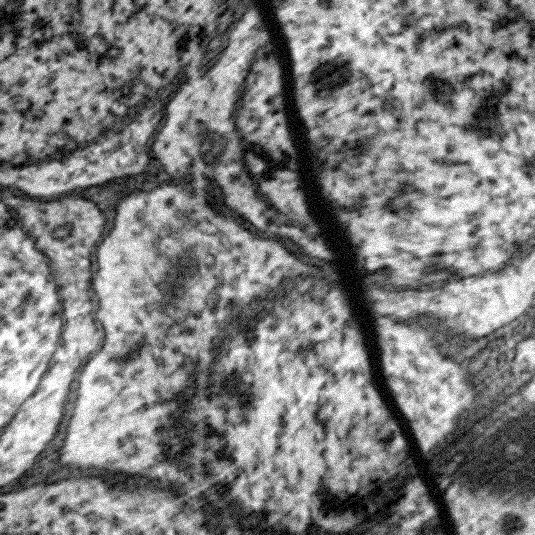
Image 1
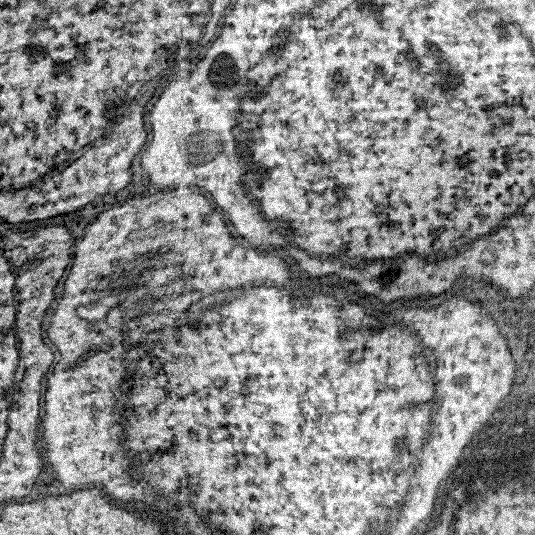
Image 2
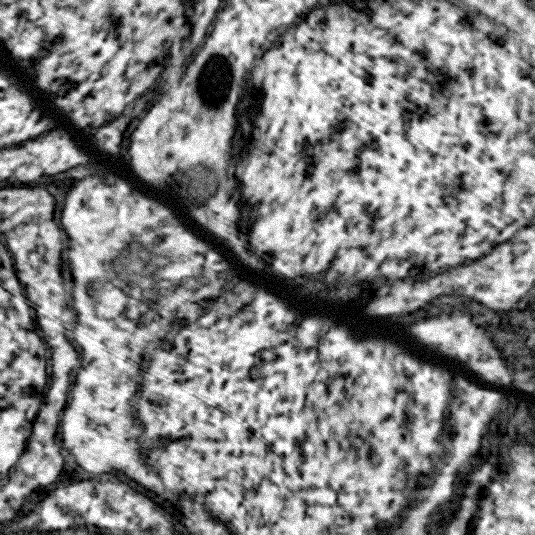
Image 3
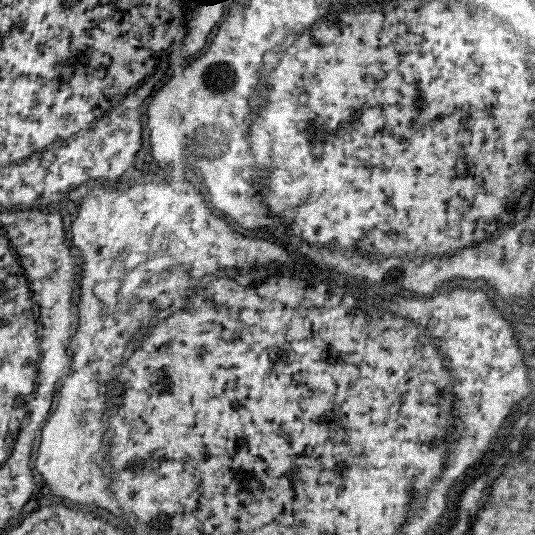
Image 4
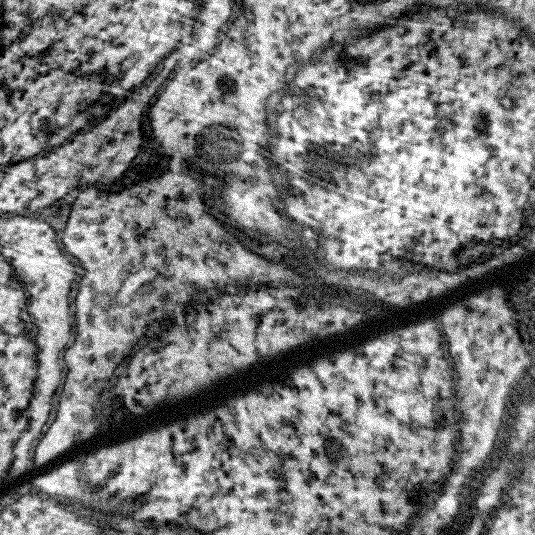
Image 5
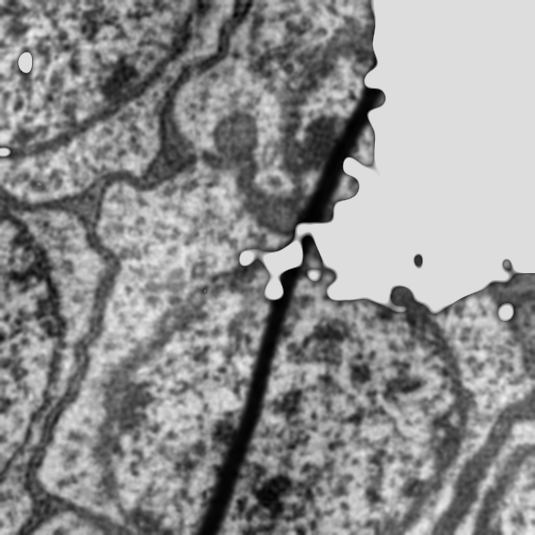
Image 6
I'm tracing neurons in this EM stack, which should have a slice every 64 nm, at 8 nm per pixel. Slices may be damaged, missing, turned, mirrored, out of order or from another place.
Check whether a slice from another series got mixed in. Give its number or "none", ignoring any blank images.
none

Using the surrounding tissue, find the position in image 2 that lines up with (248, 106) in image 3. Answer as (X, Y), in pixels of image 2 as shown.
(257, 93)

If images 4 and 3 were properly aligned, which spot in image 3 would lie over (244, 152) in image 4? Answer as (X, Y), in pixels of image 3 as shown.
(235, 189)

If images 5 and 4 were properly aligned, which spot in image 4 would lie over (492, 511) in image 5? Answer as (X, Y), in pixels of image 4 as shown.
(482, 513)

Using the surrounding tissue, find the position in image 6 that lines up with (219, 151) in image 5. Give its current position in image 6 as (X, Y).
(235, 150)

